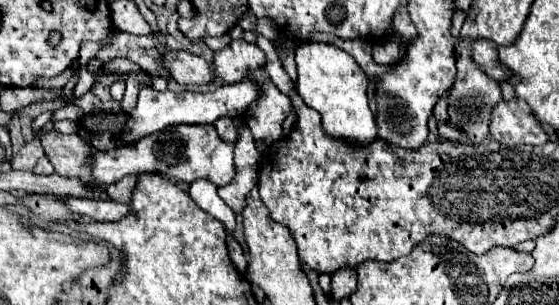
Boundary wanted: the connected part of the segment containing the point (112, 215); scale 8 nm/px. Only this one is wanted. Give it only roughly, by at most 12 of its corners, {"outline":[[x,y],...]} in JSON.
{"outline":[[65,199],[73,213],[117,223],[131,207],[117,201]]}

